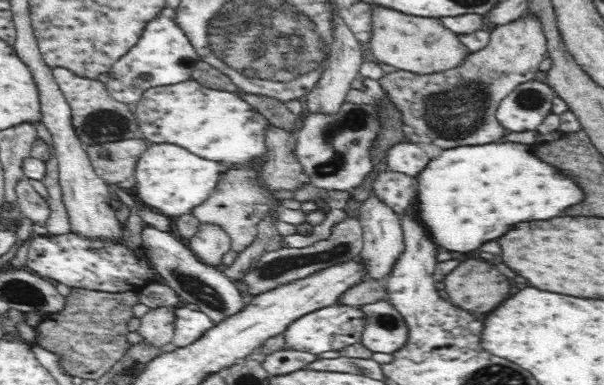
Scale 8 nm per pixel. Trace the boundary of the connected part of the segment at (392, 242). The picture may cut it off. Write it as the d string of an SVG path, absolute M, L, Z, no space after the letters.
M371 193L369 198L361 205L357 212L364 244L359 260L368 271L368 278L376 281L384 281L391 273L392 266L396 264L396 258L404 252L404 237L402 234L401 216L396 215L394 210L384 205L380 198Z

